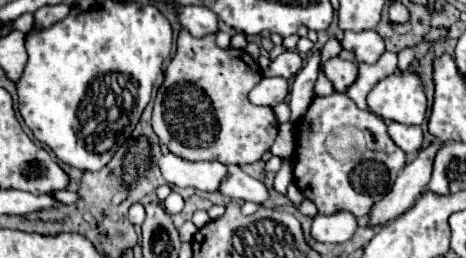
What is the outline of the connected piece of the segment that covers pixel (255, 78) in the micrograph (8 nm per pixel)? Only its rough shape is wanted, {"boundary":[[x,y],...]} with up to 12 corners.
{"boundary":[[178,35],[152,129],[190,161],[256,163],[278,123],[260,65]]}

